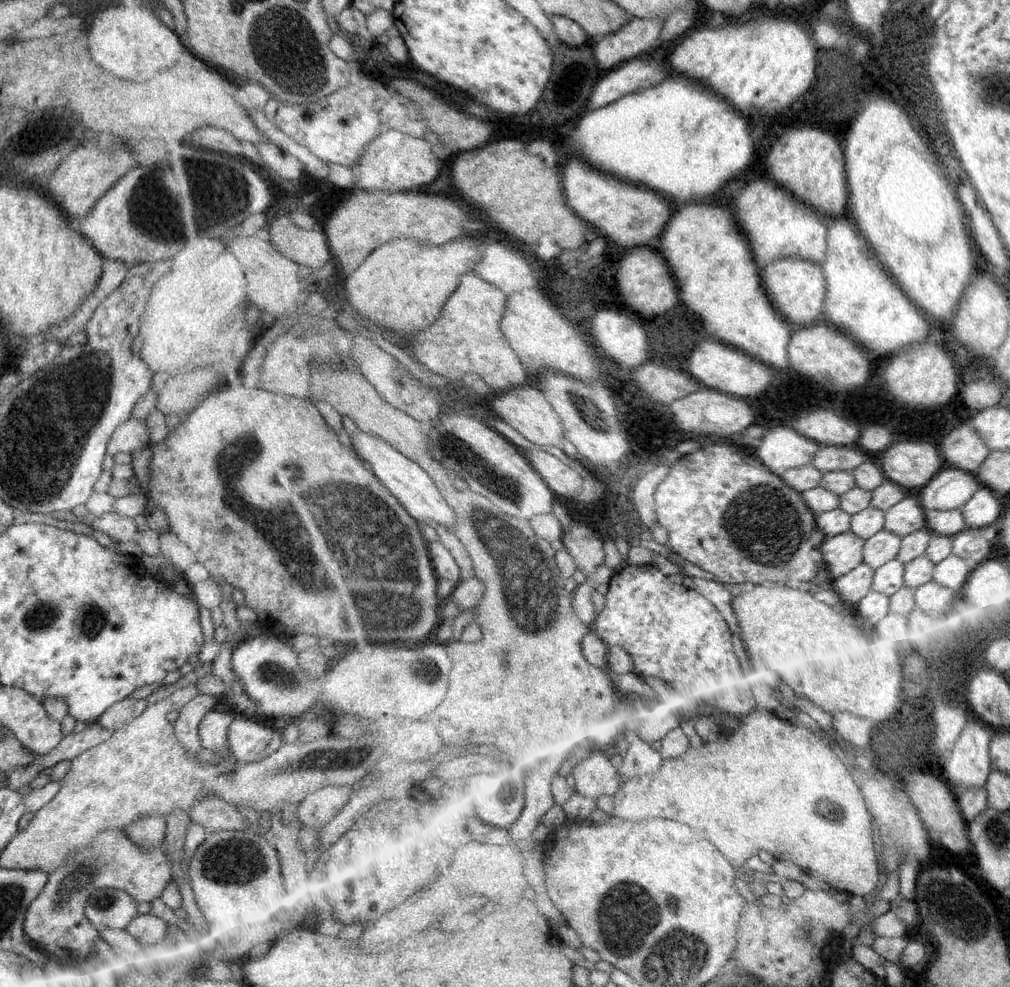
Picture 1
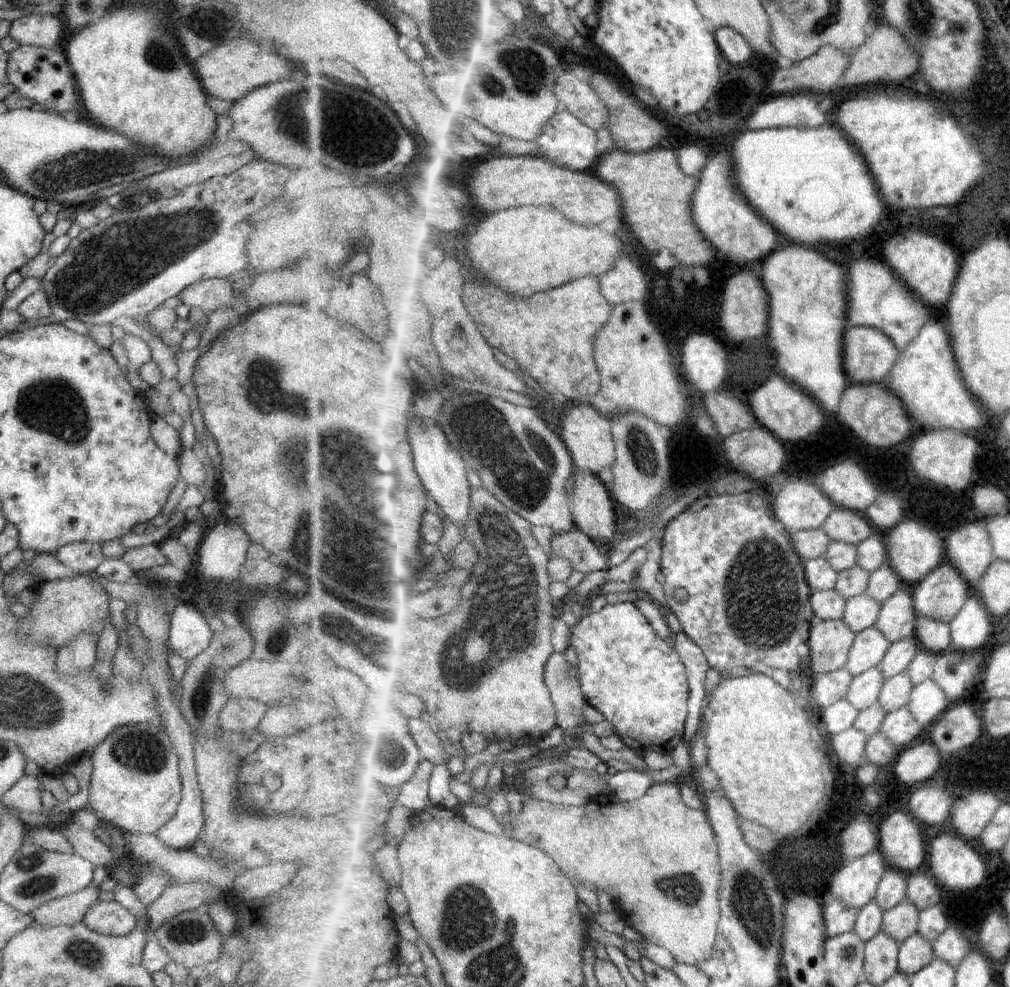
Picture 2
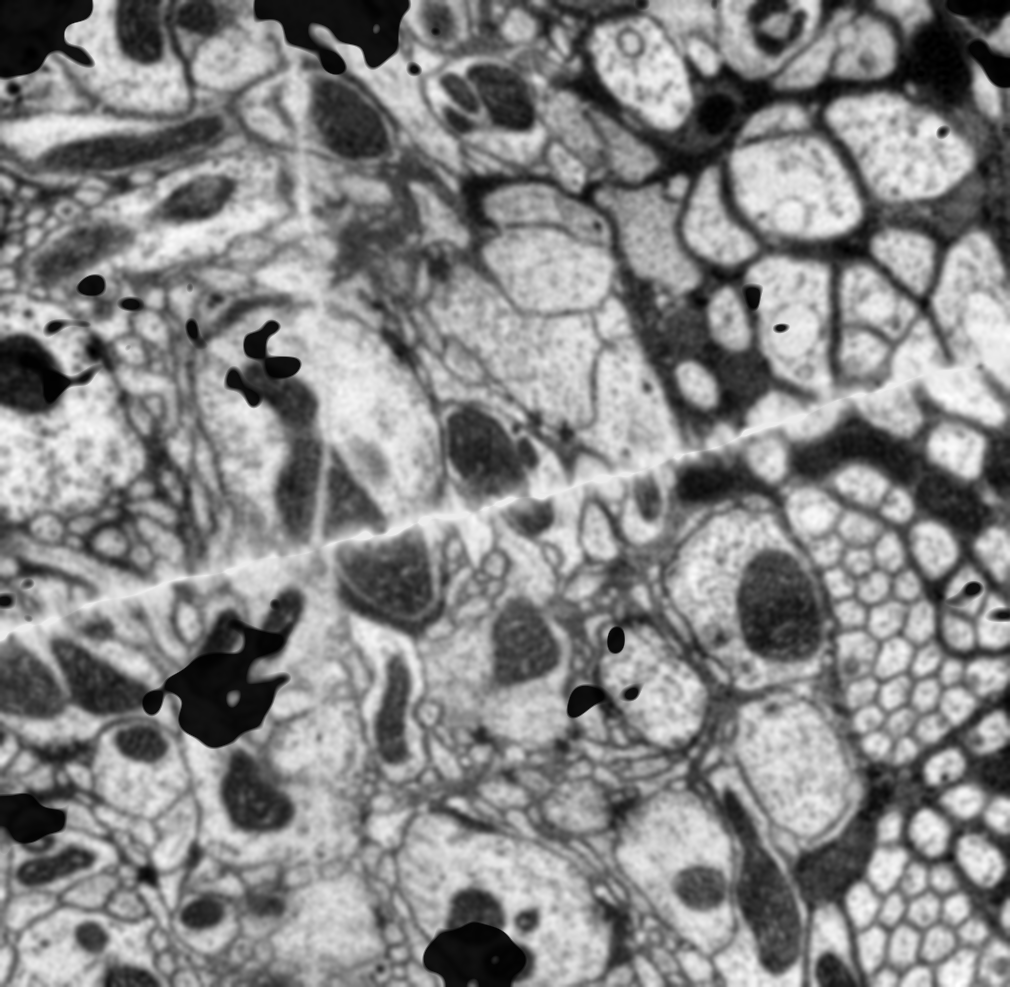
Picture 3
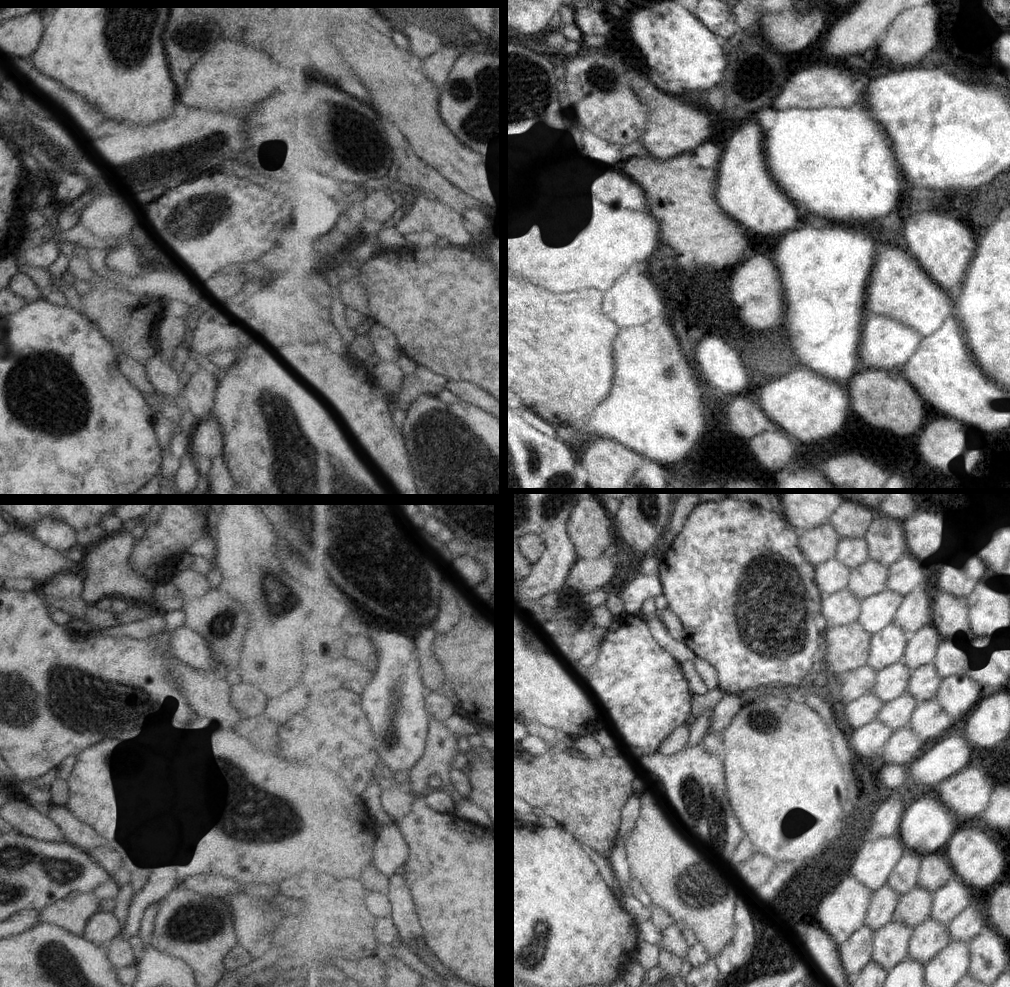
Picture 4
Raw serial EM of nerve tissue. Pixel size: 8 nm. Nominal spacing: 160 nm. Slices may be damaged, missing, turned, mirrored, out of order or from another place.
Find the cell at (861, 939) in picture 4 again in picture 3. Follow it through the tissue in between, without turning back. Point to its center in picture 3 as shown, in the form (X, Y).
(872, 946)

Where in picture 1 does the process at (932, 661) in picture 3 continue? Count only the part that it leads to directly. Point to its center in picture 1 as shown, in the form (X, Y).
(916, 544)

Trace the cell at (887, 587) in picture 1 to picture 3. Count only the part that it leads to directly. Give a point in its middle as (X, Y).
(896, 694)

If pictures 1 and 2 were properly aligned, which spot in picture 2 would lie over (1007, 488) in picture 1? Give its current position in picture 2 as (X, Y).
(987, 625)

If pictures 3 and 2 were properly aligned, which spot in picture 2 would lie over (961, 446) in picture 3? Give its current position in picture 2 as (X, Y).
(956, 445)

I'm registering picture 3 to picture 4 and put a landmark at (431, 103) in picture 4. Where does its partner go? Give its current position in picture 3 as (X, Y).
(426, 95)

